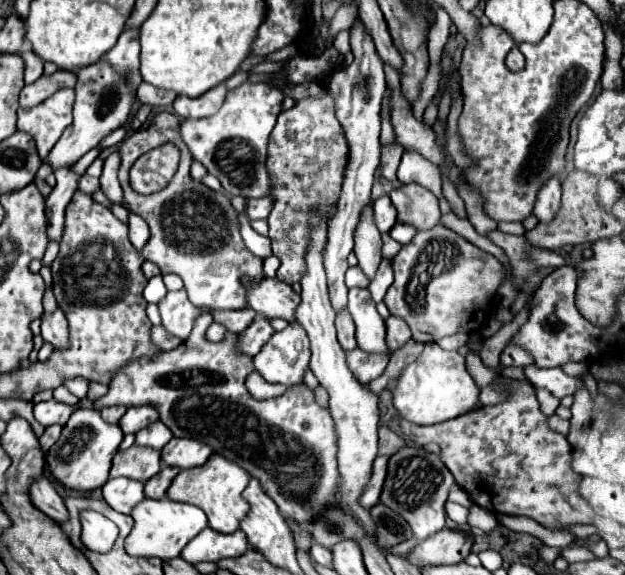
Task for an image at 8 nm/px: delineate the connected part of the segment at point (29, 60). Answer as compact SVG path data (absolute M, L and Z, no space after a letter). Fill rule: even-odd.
M31 49L21 51L19 55L23 55L23 63L25 63L25 85L27 83L35 83L41 75L43 75L43 59L35 57L35 53Z

